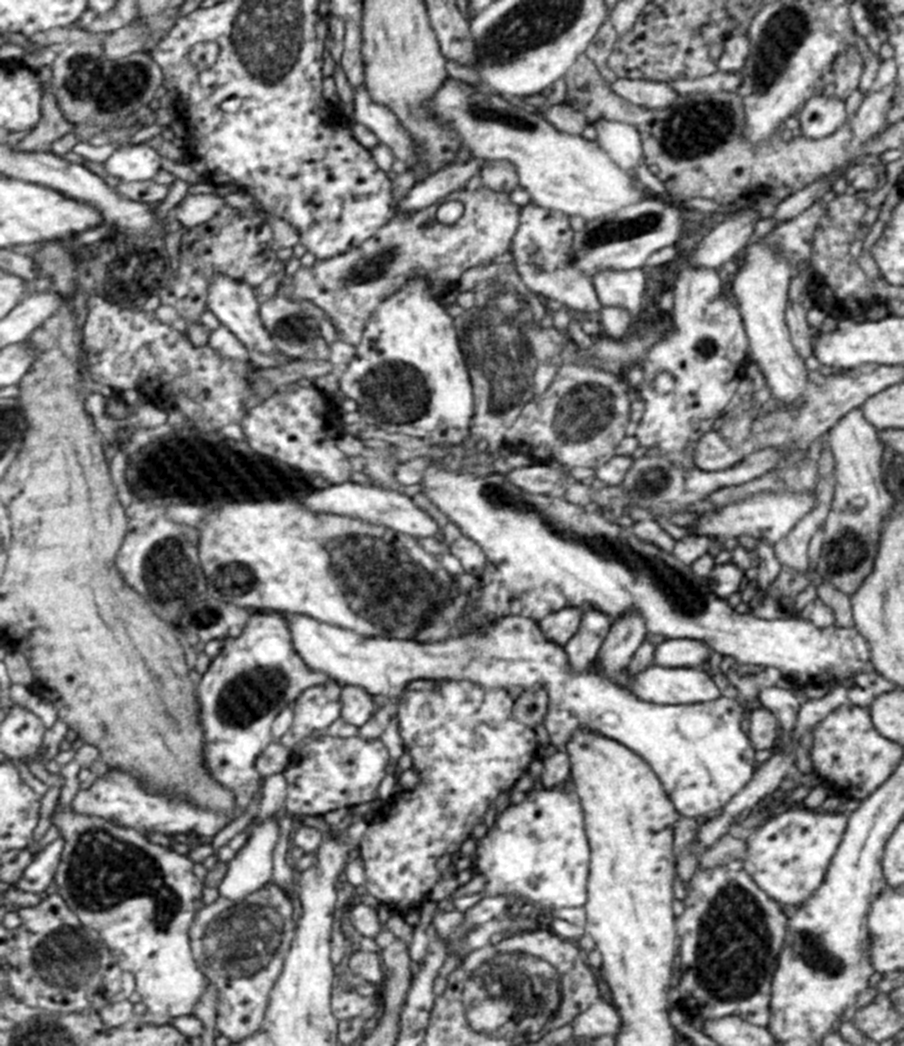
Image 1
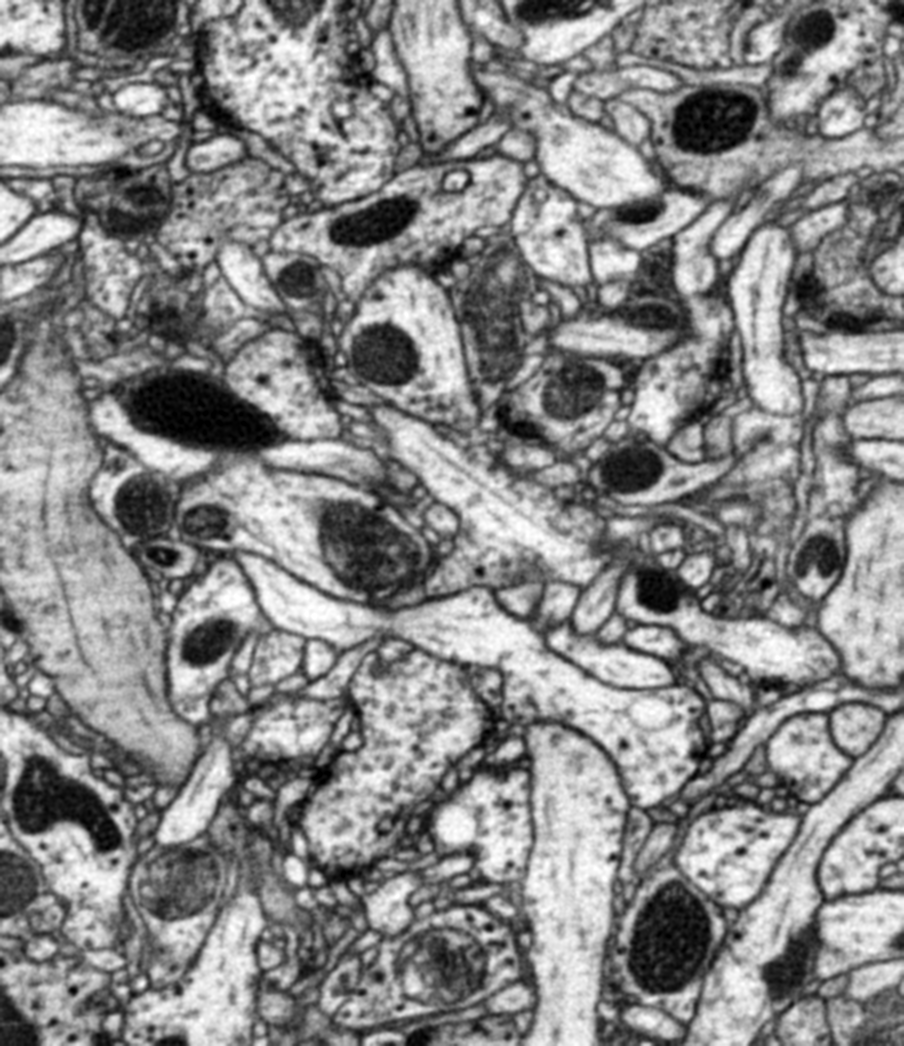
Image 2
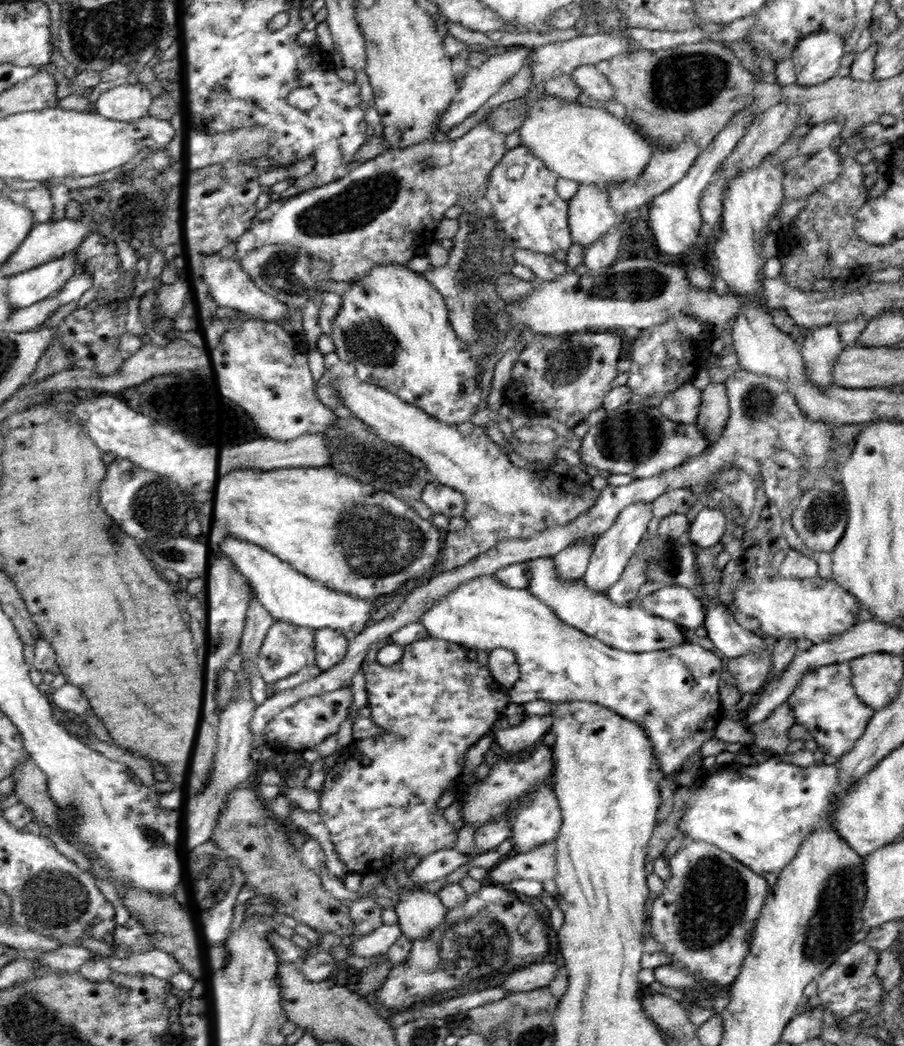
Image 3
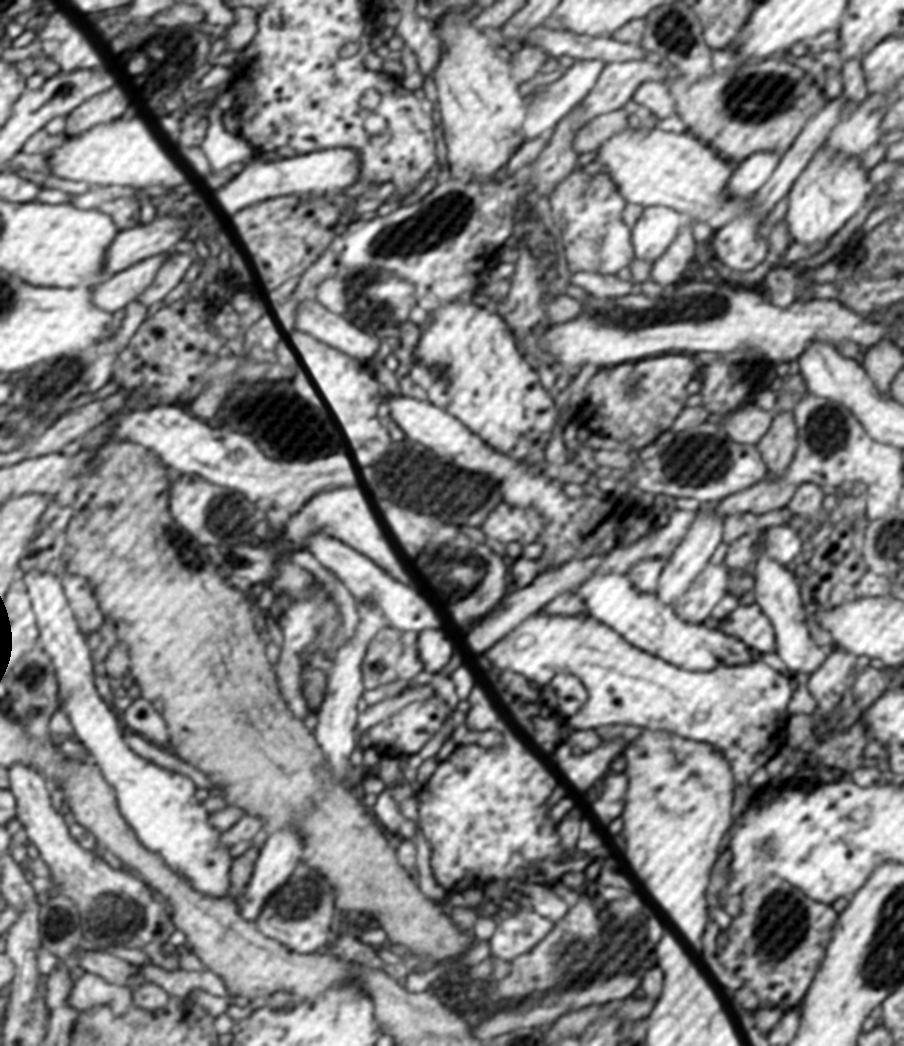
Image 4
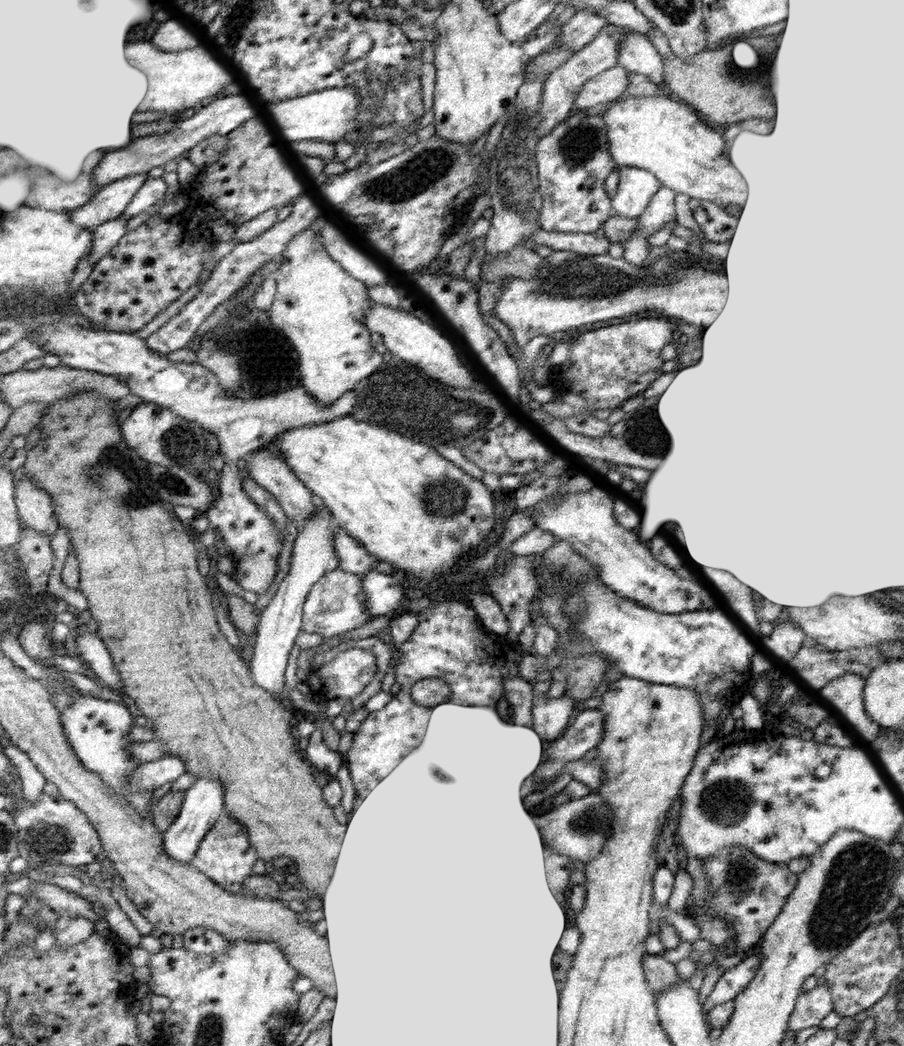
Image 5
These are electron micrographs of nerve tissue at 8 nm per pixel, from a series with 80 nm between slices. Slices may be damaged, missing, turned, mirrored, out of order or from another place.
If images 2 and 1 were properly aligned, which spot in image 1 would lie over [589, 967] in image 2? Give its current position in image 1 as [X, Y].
[660, 982]

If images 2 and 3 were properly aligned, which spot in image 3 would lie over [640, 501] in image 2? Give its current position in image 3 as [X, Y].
[641, 467]

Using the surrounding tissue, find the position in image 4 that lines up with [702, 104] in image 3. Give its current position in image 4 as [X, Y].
[772, 122]

